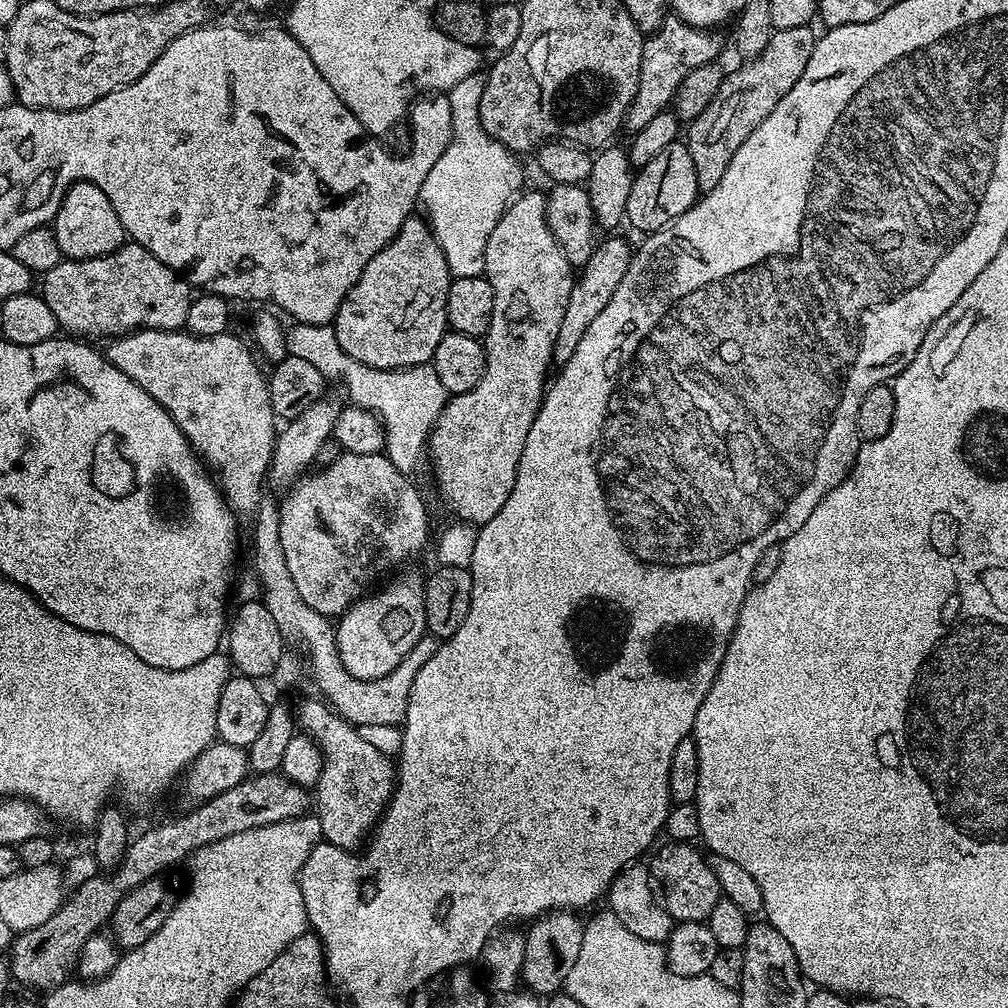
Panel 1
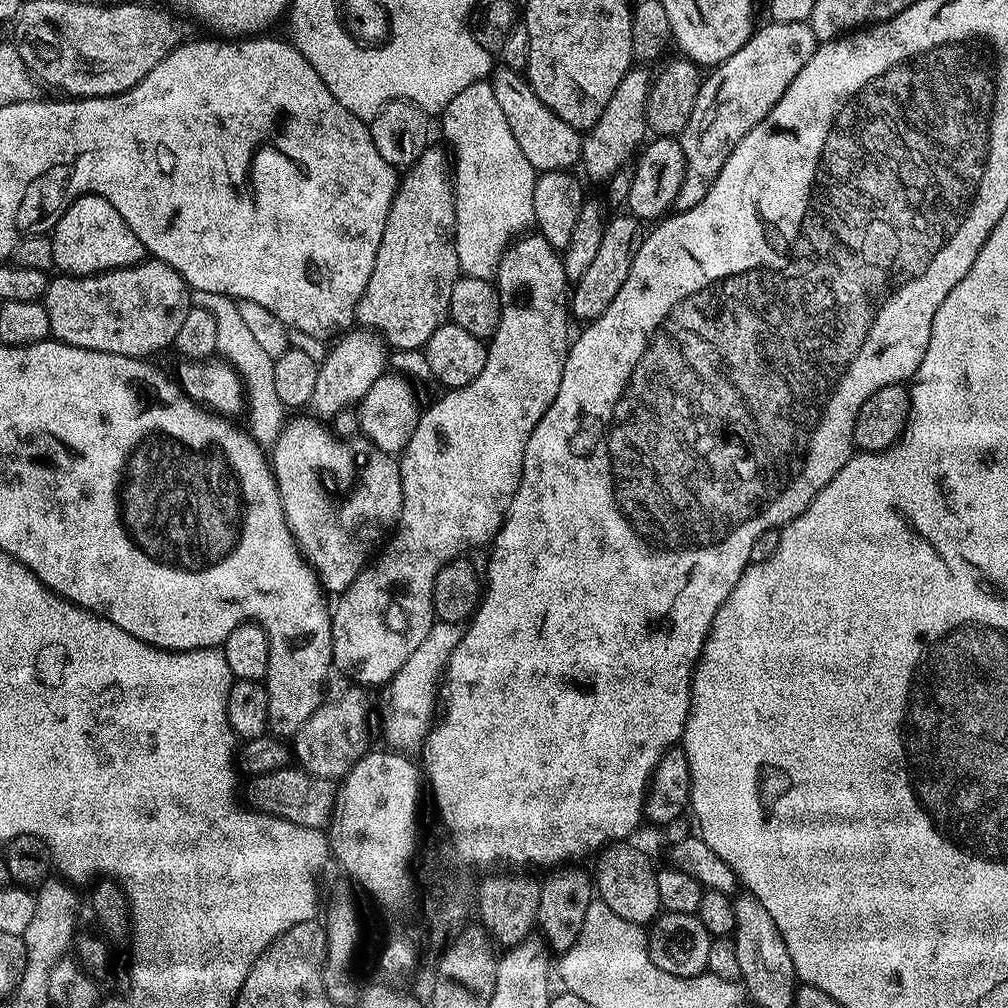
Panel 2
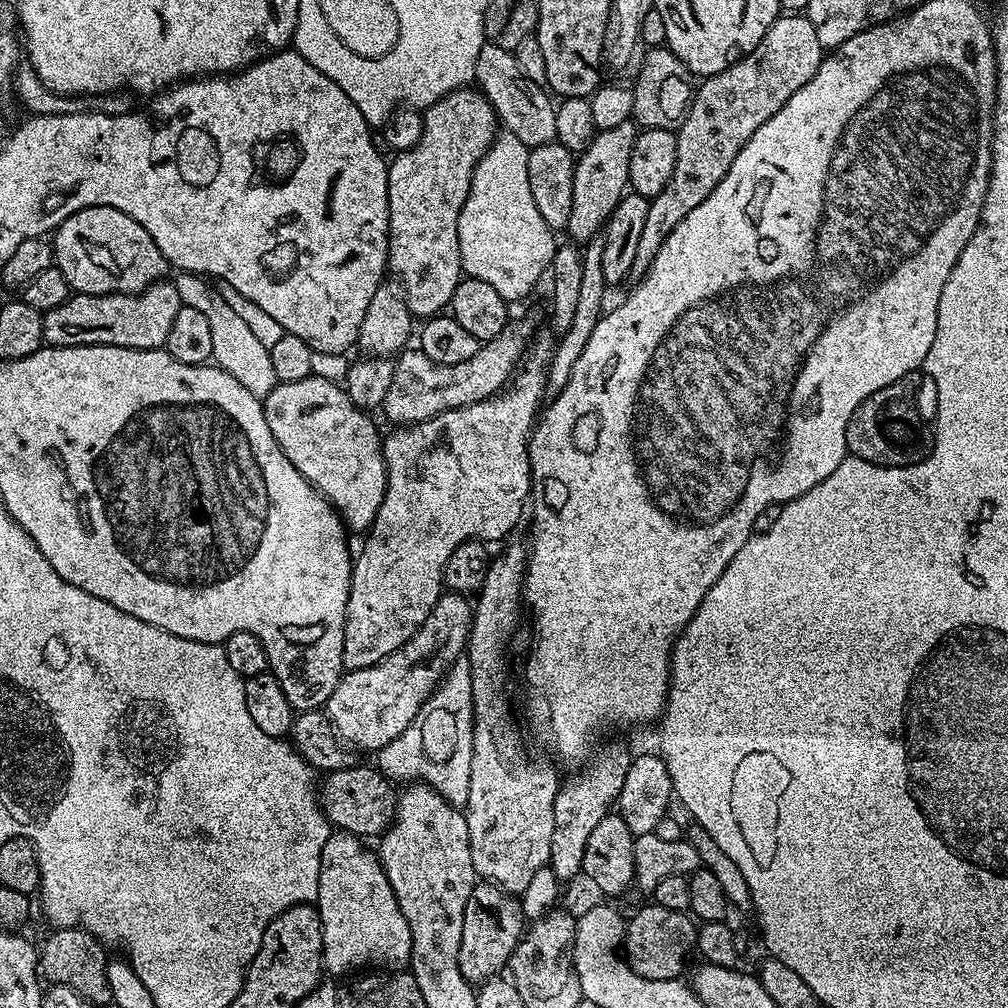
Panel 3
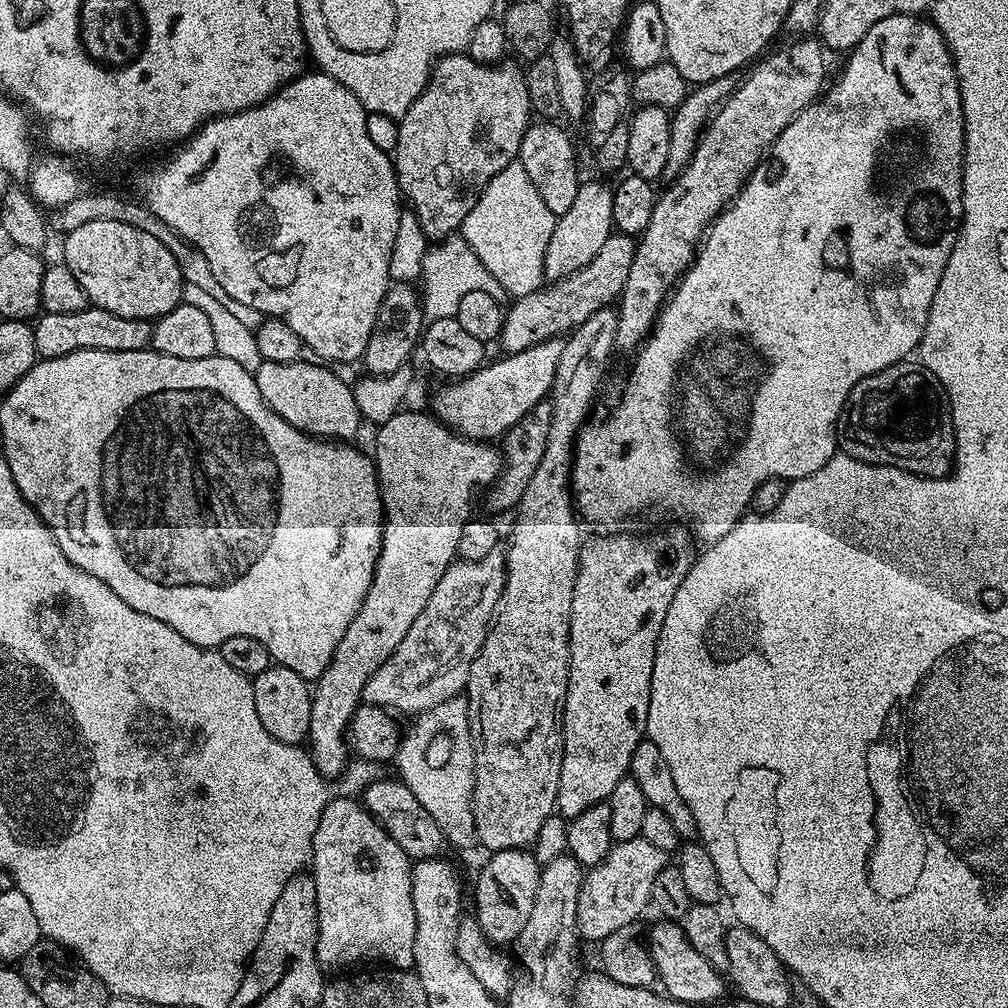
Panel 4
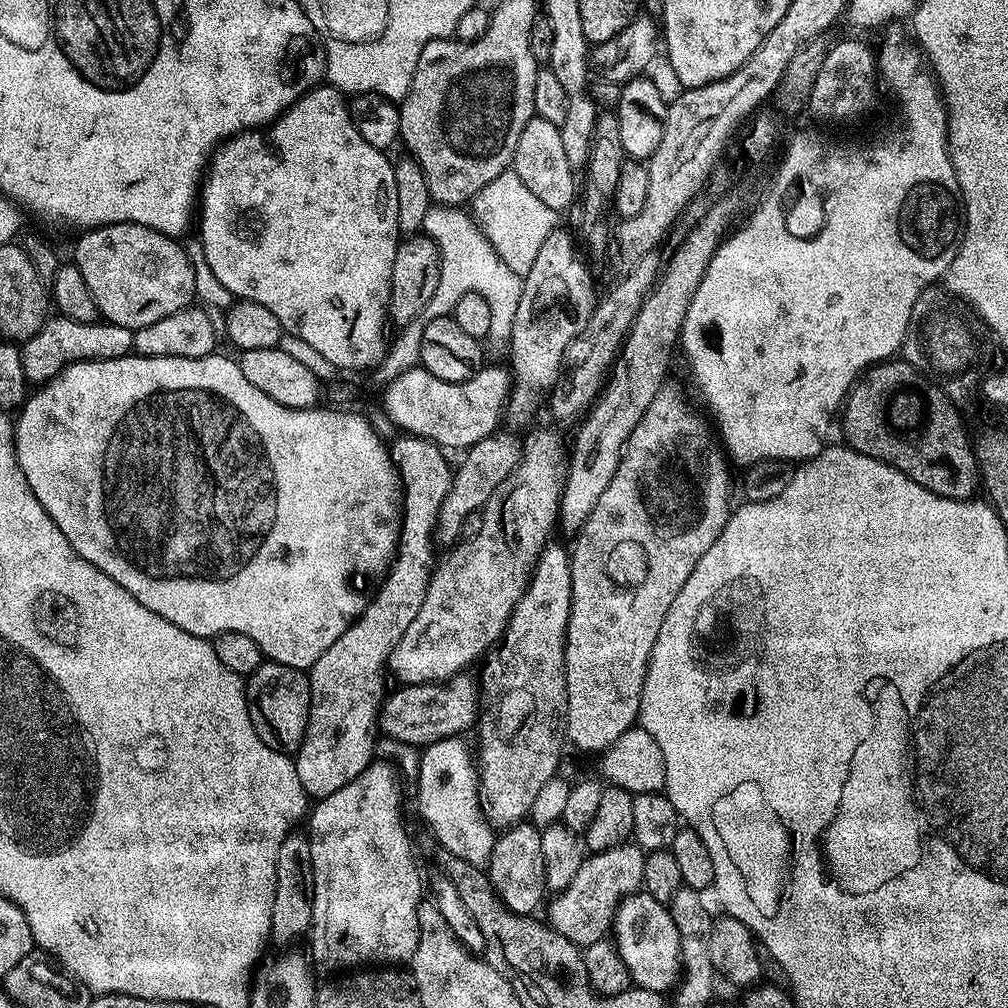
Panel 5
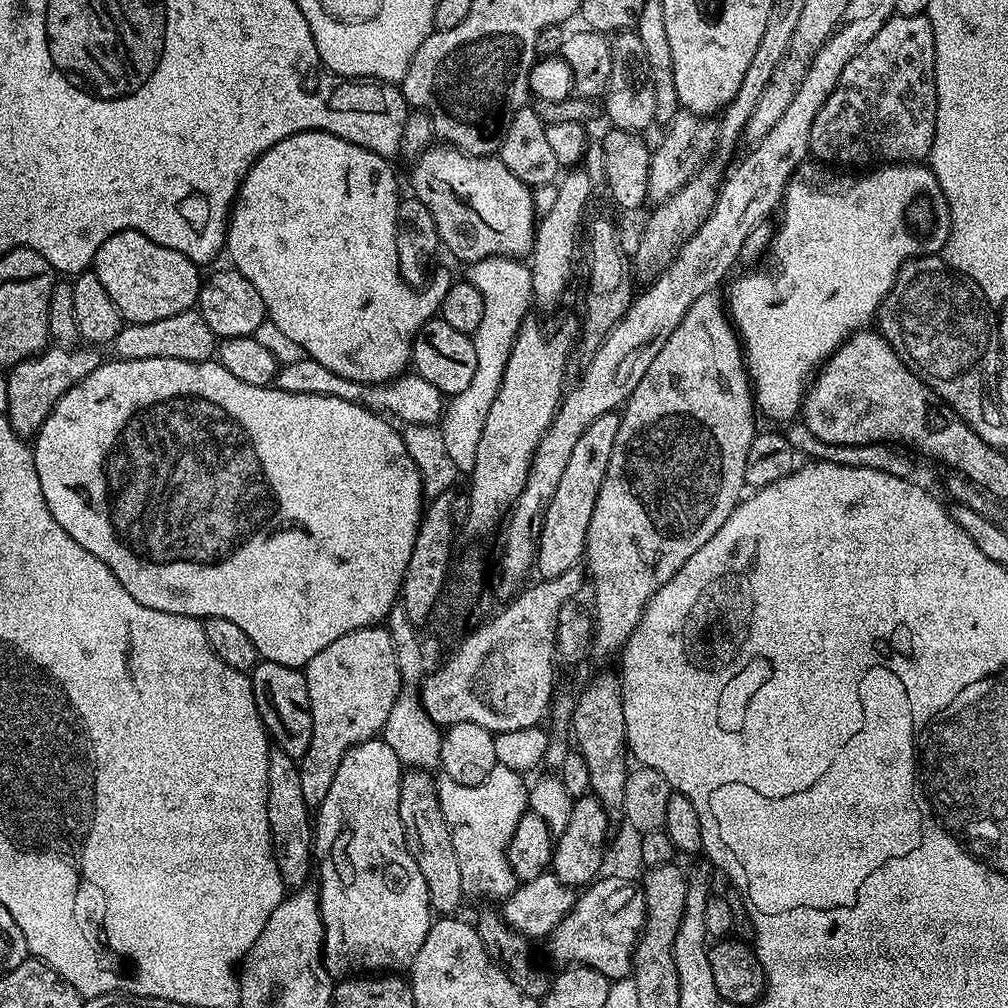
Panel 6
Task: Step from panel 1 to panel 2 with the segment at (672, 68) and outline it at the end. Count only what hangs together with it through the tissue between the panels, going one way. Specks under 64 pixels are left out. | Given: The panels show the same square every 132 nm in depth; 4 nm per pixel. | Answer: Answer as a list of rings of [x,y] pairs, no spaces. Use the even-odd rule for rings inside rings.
[[[633,66],[618,82],[618,90],[610,94],[610,102],[602,110],[602,118],[587,129],[580,146],[580,160],[584,172],[592,180],[607,182],[622,165],[629,163],[639,153],[649,135],[647,124],[647,98],[650,85],[649,69]],[[645,135],[645,136],[644,136]]]

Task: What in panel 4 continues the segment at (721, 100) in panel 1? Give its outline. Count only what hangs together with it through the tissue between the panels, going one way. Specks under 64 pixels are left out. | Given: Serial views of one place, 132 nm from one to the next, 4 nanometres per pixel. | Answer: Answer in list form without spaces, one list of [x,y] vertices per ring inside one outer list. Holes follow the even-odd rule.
[[[798,38],[786,48],[763,57],[764,62],[755,68],[746,79],[741,79],[728,99],[724,101],[715,116],[708,121],[708,126],[700,135],[690,162],[671,181],[666,192],[661,191],[656,197],[654,214],[650,214],[650,222],[646,230],[640,233],[637,241],[634,262],[630,262],[630,274],[626,278],[626,286],[620,291],[618,301],[618,334],[617,345],[622,349],[639,349],[648,338],[652,326],[660,315],[665,300],[672,295],[680,277],[688,271],[696,253],[708,231],[712,221],[736,199],[744,183],[752,176],[752,171],[767,157],[772,143],[780,137],[782,130],[802,114],[821,95],[824,84],[824,56],[821,45],[812,38]]]

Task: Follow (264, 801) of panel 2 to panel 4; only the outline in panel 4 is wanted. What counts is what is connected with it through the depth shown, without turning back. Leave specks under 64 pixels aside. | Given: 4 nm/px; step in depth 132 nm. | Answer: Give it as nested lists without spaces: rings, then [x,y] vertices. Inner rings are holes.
[[[385,778],[376,781],[362,793],[362,803],[367,808],[368,813],[402,846],[402,850],[407,854],[409,860],[434,860],[445,855],[444,851],[449,851],[448,839],[444,836],[442,826],[434,822],[434,817],[428,813],[426,806],[414,798],[414,793],[408,789],[404,781],[399,778]]]

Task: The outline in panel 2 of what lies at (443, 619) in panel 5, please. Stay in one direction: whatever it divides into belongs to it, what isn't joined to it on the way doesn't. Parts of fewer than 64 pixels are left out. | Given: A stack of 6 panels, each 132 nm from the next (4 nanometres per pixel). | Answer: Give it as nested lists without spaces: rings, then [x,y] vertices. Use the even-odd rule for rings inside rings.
[[[348,686],[341,696],[325,699],[318,710],[314,710],[314,714],[310,714],[310,718],[300,728],[294,737],[294,756],[298,761],[299,767],[305,772],[321,776],[327,780],[336,782],[343,778],[355,764],[360,761],[365,754],[370,751],[368,744],[372,740],[372,732],[368,729],[368,700],[364,697],[365,689],[360,686]]]

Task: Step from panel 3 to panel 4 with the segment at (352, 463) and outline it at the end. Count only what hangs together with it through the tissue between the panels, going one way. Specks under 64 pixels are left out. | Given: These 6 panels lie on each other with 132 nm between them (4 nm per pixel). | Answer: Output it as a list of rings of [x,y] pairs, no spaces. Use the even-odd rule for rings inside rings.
[[[291,360],[290,362],[270,362],[263,361],[254,373],[256,385],[266,401],[269,408],[273,408],[290,426],[294,426],[299,432],[306,432],[310,436],[317,438],[327,438],[332,442],[348,442],[352,435],[359,430],[362,425],[362,417],[358,406],[355,404],[355,394],[353,386],[347,385],[336,378],[331,367],[325,365],[310,365],[306,361]]]

